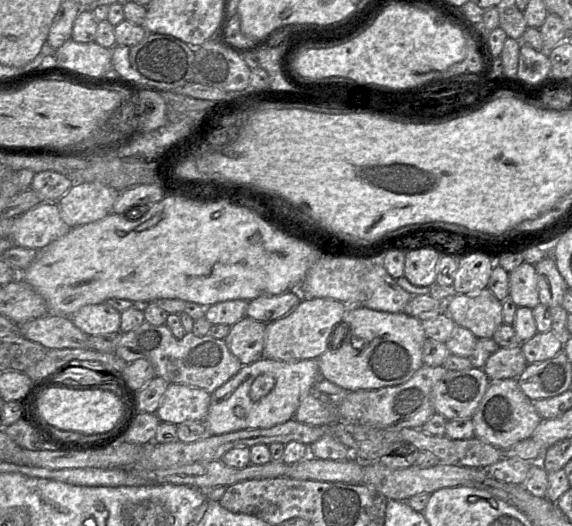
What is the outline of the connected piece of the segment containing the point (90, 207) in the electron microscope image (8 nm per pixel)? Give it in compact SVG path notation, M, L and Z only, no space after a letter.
M74 183L58 201L62 219L71 227L99 221L113 213L119 192L101 183Z

